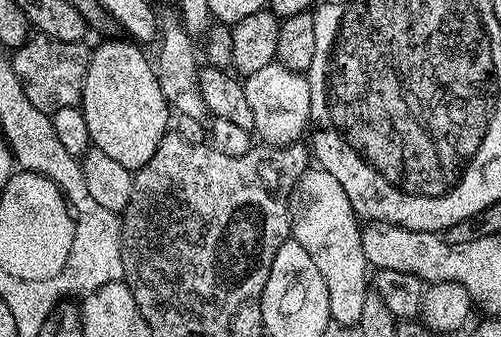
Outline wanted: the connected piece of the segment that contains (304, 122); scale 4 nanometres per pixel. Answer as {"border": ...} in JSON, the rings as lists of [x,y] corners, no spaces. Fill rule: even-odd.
{"border":[[[271,63],[262,67],[262,71],[254,71],[243,78],[246,100],[250,102],[250,111],[254,111],[254,133],[261,142],[272,147],[288,146],[301,140],[300,136],[309,128],[312,120],[310,111],[310,83],[303,73],[290,71],[284,65]]]}

